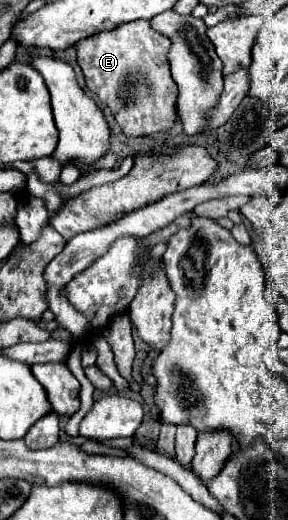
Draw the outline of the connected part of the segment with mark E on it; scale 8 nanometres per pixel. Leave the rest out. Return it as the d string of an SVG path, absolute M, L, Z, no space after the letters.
M131 21L115 27L115 31L101 31L77 43L77 63L83 69L87 87L99 97L99 101L111 111L125 137L143 137L163 133L177 121L177 85L171 77L167 55L171 41L155 31L149 21Z

